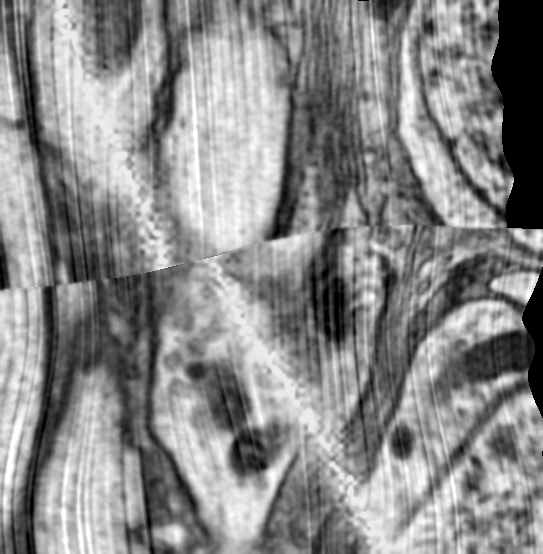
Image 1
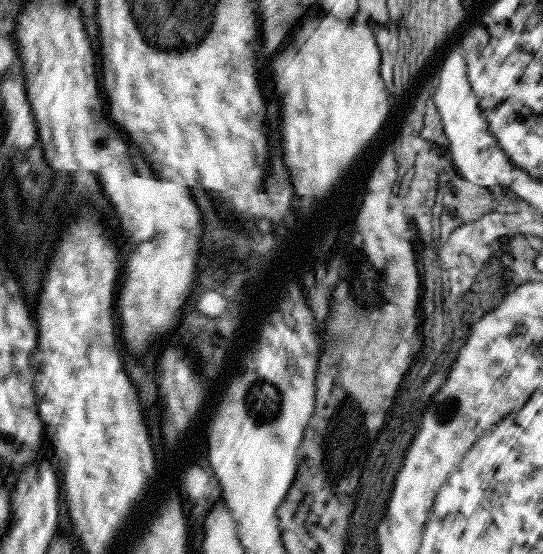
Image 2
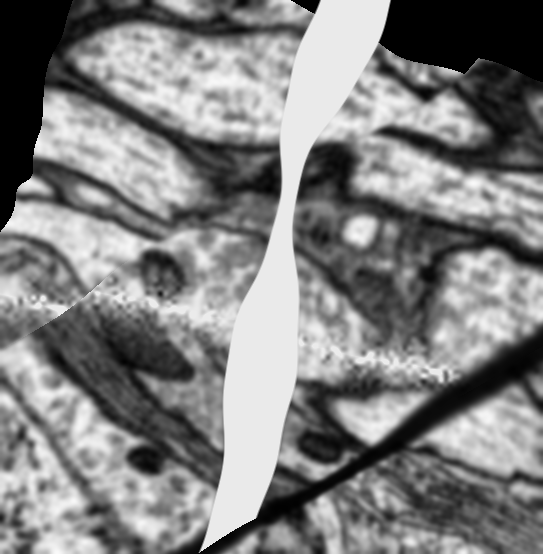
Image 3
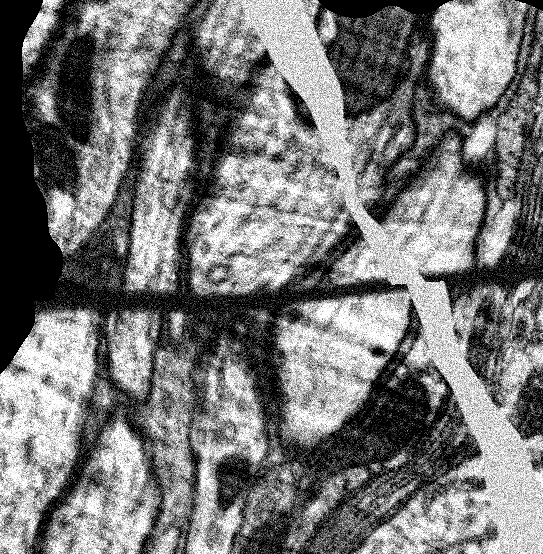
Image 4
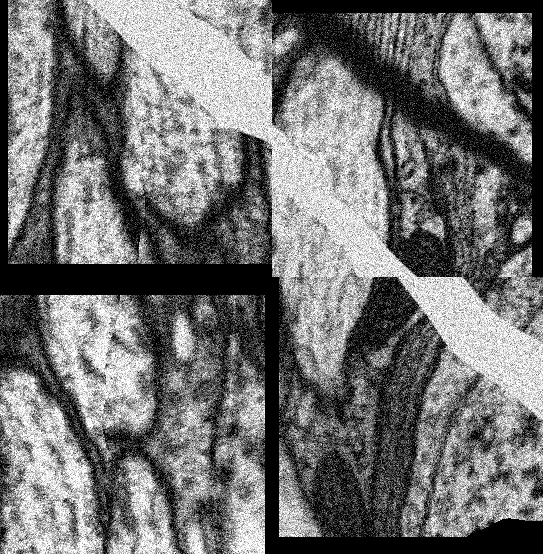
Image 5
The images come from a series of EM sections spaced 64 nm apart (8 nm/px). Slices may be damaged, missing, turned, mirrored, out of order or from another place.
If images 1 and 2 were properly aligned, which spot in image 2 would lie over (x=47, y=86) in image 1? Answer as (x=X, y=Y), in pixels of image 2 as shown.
(x=112, y=45)

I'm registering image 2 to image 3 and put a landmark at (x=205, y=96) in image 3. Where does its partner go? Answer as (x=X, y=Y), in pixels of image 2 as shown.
(x=114, y=461)

